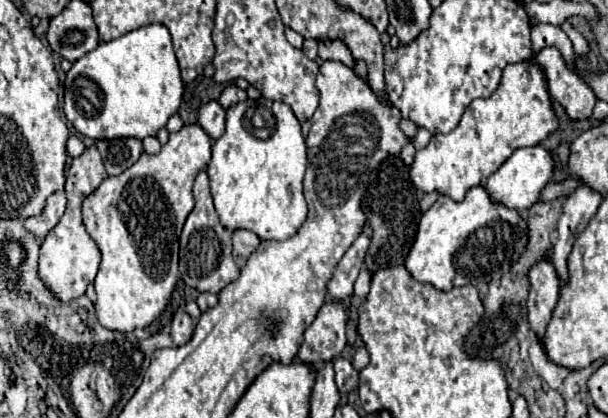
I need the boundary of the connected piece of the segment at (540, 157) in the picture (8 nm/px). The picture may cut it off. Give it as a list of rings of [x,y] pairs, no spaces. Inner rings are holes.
[[[541,145],[523,147],[523,149],[517,149],[517,151],[499,167],[499,171],[495,171],[495,173],[487,179],[485,191],[489,193],[489,199],[491,199],[495,205],[503,205],[503,207],[517,209],[517,211],[531,209],[531,207],[537,203],[539,193],[541,193],[541,189],[547,185],[551,173],[553,173],[553,159],[551,159],[551,155],[549,155]]]

